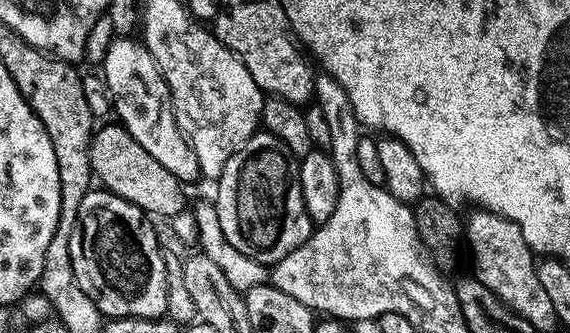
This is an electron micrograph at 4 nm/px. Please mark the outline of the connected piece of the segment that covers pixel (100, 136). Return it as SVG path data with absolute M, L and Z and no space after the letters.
M123 126L101 127L93 132L90 140L90 170L105 190L137 205L152 217L171 219L187 208L184 185L156 157L132 138Z

